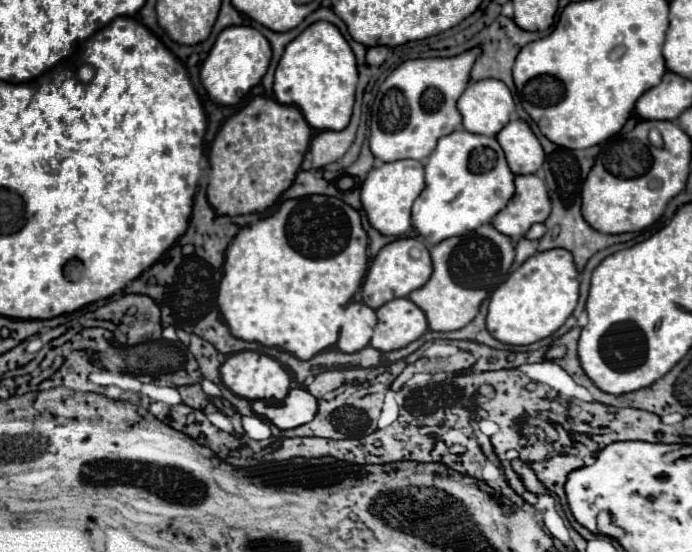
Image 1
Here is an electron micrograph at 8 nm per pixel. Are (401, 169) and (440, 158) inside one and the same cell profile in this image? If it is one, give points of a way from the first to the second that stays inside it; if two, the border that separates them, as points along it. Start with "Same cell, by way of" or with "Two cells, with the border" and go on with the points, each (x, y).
Two cells, with the border (412, 228), (412, 206), (414, 205), (416, 198), (420, 195), (420, 192), (422, 192), (425, 186), (425, 168), (423, 165), (423, 161)

